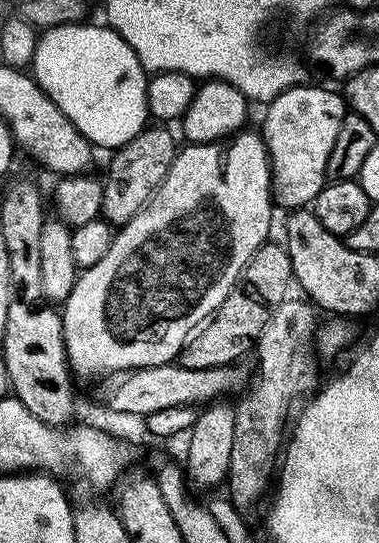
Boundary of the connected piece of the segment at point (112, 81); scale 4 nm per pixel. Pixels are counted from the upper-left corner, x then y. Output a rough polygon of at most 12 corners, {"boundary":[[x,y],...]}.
{"boundary":[[108,26],[44,29],[31,75],[98,149],[150,119],[146,70]]}

